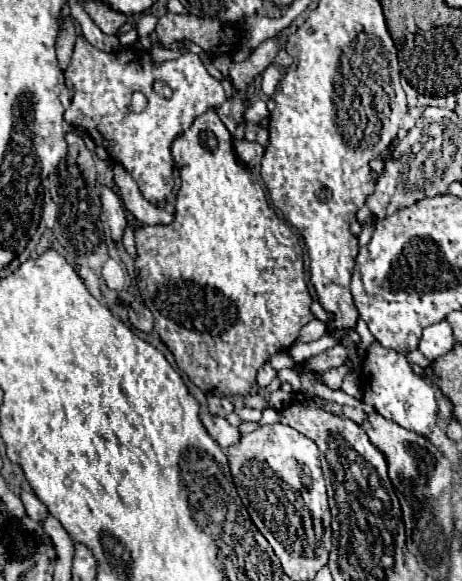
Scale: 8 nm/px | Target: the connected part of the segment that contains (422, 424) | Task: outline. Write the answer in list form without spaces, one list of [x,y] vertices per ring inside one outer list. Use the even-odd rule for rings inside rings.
[[[374,342],[362,362],[360,384],[364,384],[362,386],[364,404],[372,404],[380,416],[420,436],[430,436],[438,420],[438,404],[434,396],[434,386],[422,380],[418,374],[414,374],[408,360],[402,354],[384,350],[378,342]]]

